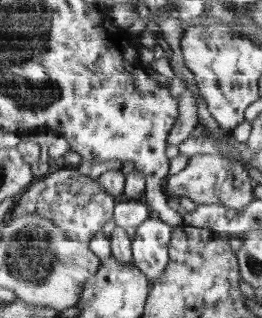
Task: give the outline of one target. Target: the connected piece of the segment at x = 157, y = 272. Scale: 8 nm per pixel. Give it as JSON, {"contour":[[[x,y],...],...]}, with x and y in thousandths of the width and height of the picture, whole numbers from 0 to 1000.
{"contour":[[[576,682],[519,726],[504,767],[511,824],[561,865],[573,893],[630,855],[645,830],[660,726],[607,682]]]}

